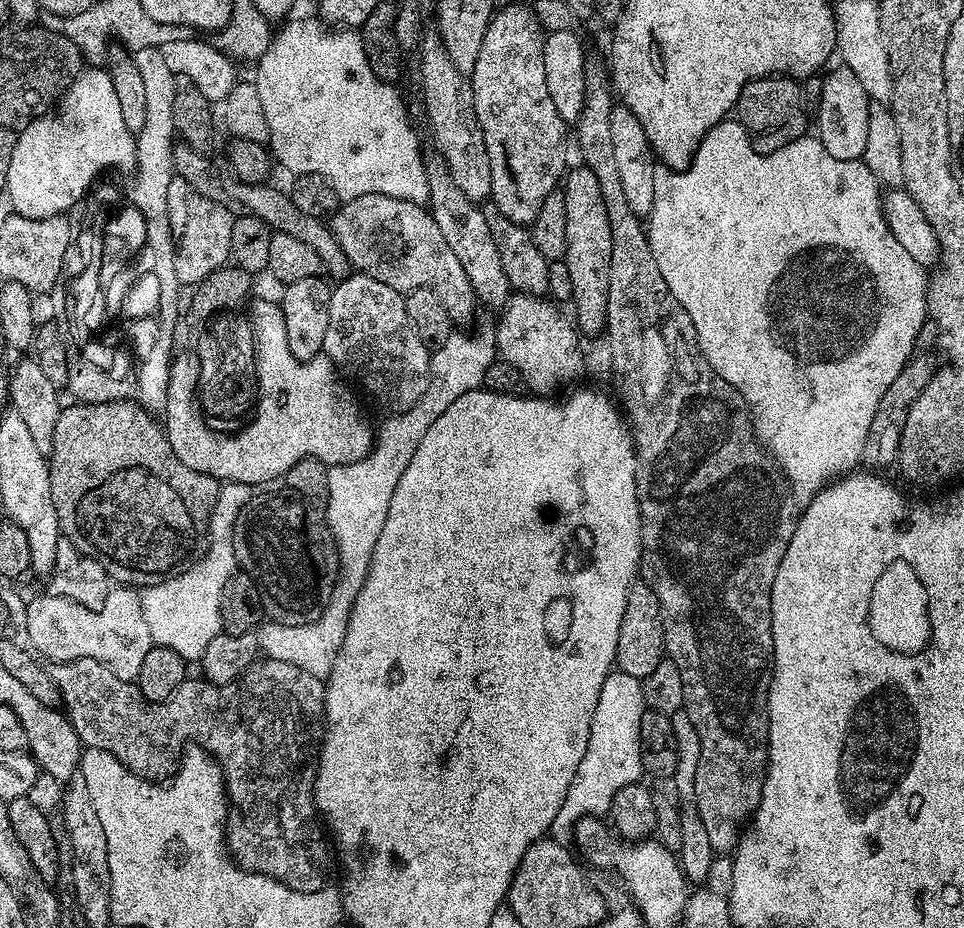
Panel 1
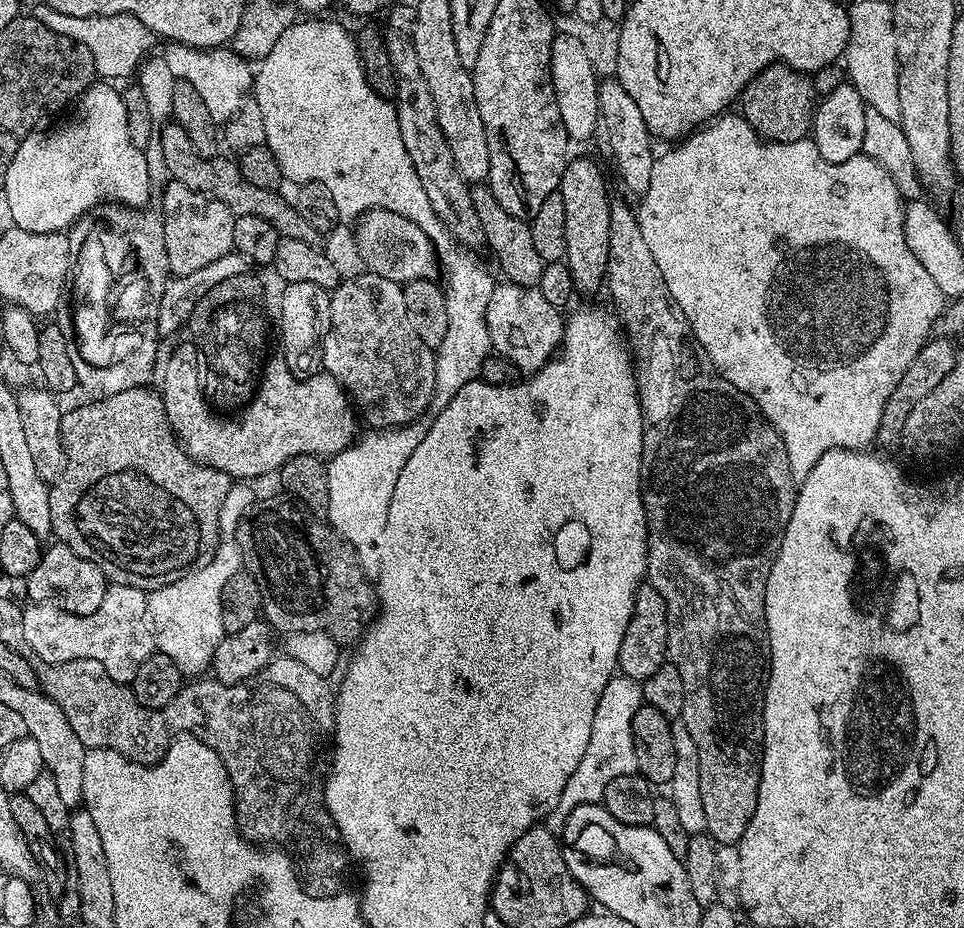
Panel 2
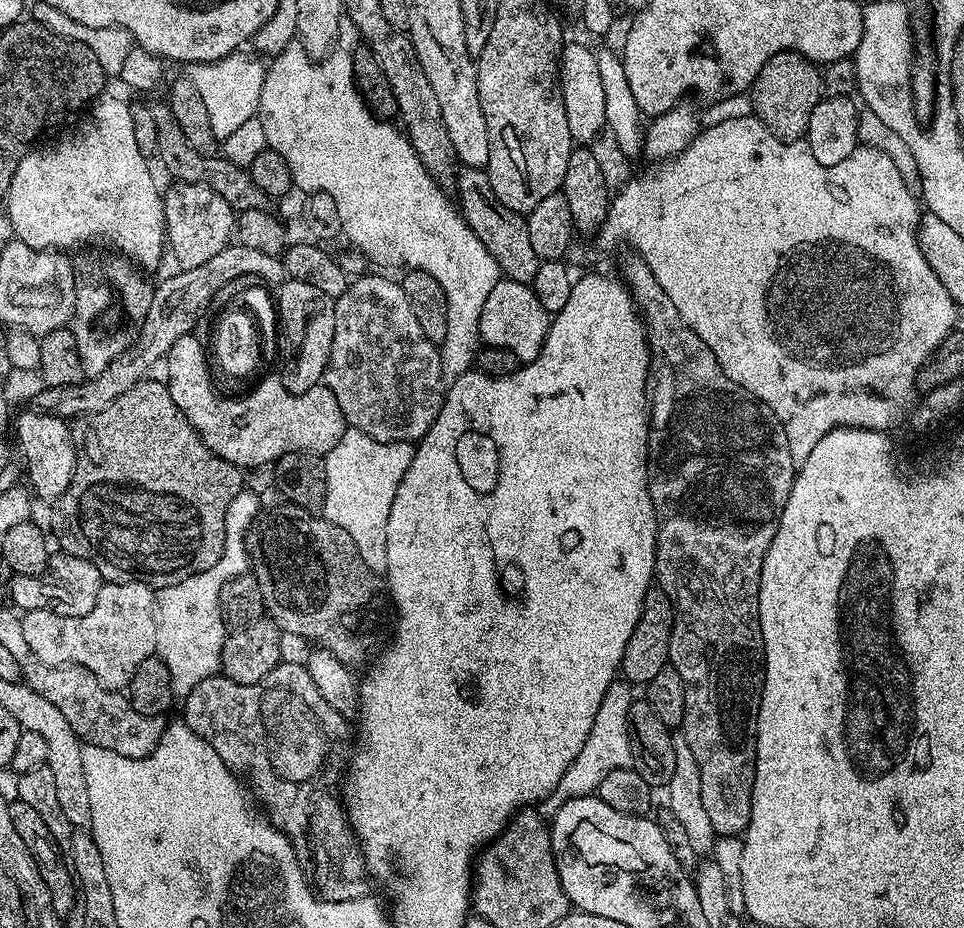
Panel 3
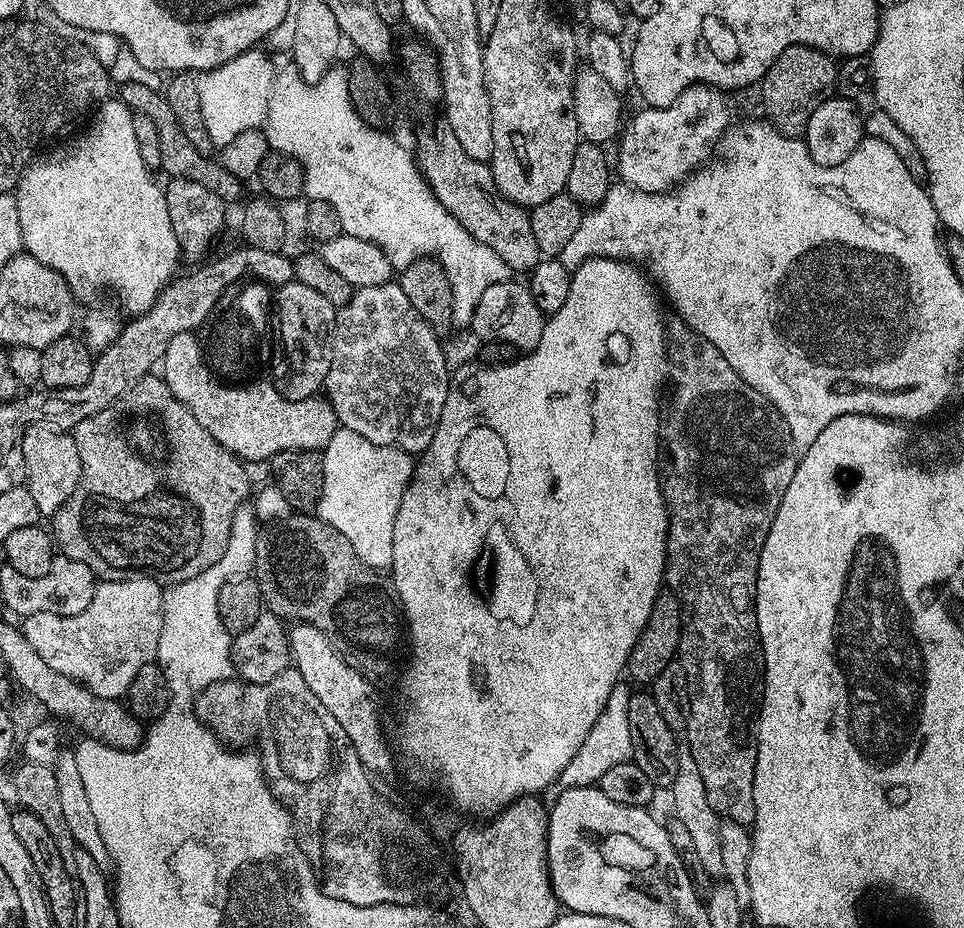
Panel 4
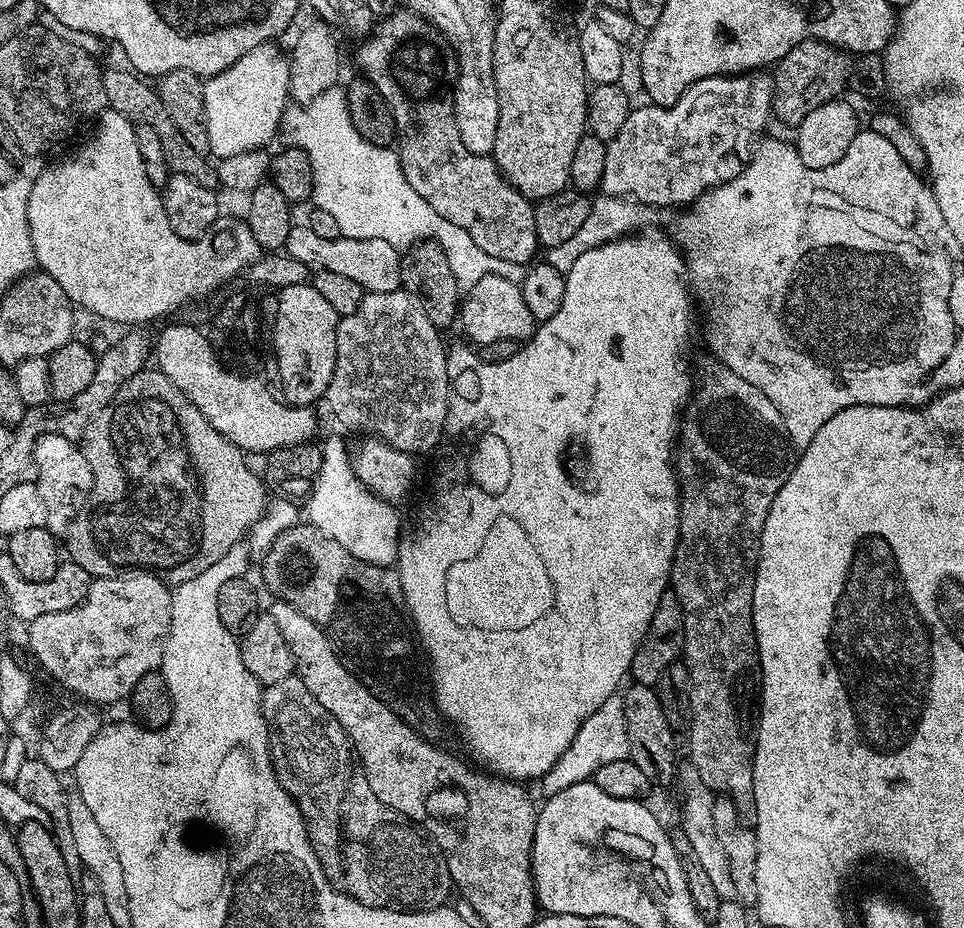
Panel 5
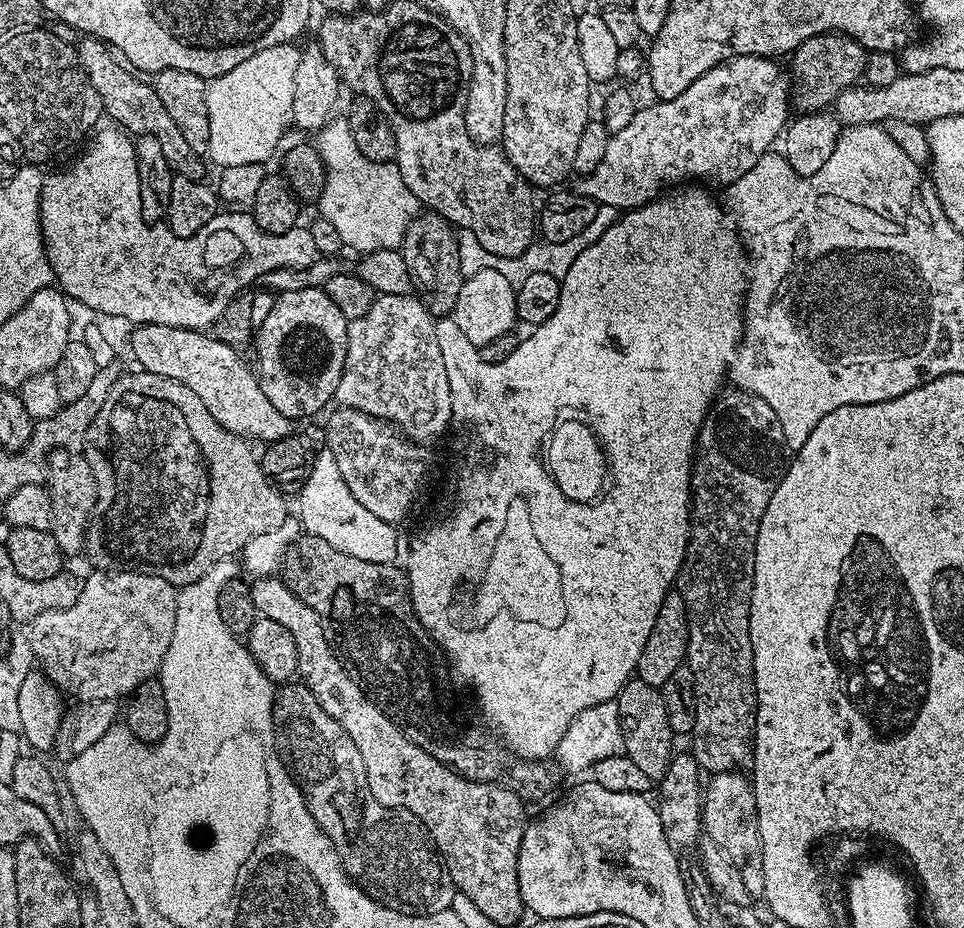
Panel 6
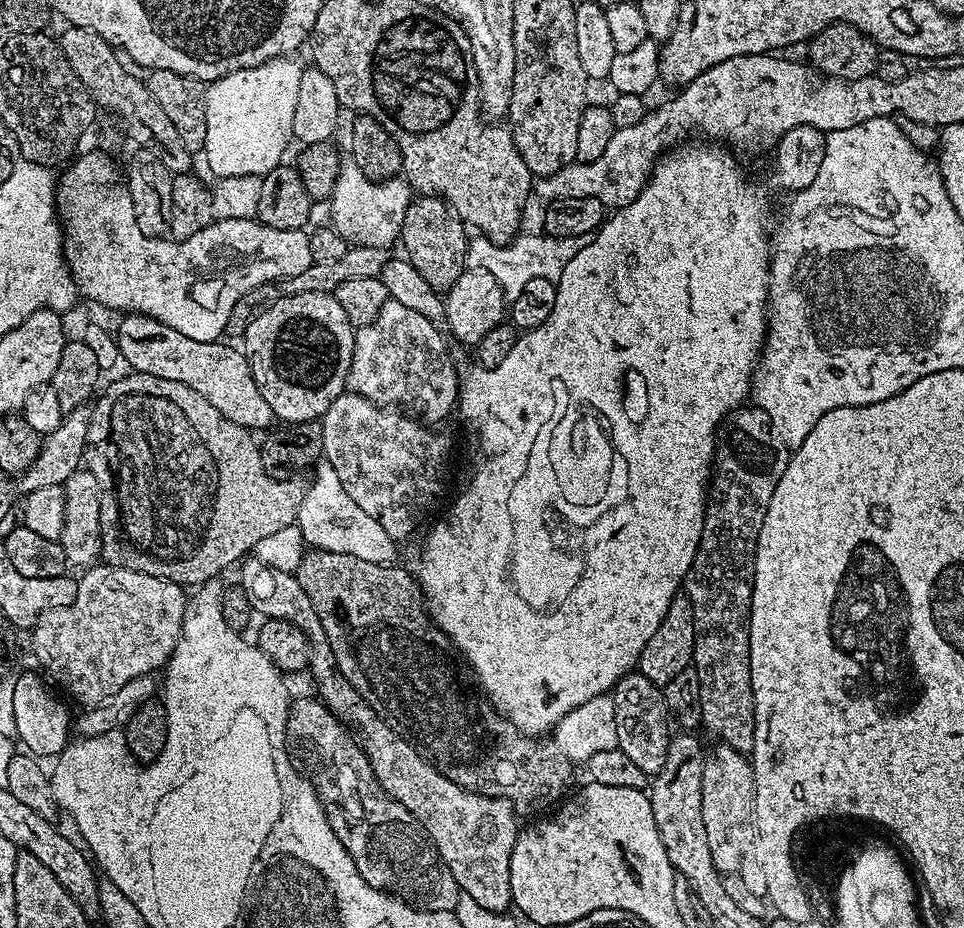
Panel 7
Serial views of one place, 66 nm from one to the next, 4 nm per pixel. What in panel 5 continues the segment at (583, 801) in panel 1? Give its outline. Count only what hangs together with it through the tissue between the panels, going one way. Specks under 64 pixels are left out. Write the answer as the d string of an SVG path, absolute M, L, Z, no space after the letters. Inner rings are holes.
M617 694L606 698L586 722L574 734L574 742L566 746L566 754L554 762L554 766L544 776L540 777L538 787L540 787L541 797L544 800L554 798L554 794L562 794L566 786L574 786L583 780L592 780L596 771L602 766L607 766L610 762L627 760L630 756L630 738L626 730L626 714L624 713L623 695Z

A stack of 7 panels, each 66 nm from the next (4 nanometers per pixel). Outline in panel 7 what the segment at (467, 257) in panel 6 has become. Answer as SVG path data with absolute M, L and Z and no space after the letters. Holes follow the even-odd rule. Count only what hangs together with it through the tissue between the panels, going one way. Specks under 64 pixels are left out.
M547 234L524 235L517 235L515 240L503 246L492 243L482 235L477 235L468 242L467 267L485 268L490 274L494 274L494 278L498 278L498 282L502 286L504 299L508 302L516 299L522 291L522 286L532 278L559 280L566 262L570 262L570 258L574 258L578 247L578 241L574 238L558 238Z

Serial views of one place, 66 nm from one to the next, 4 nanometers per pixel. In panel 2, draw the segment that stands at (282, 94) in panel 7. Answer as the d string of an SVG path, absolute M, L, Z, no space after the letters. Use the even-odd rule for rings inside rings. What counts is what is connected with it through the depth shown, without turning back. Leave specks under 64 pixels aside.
M169 43L165 48L168 49L163 50L162 57L166 62L166 66L170 66L170 74L174 74L177 80L190 82L190 86L194 86L194 90L198 90L198 95L202 98L202 102L206 102L206 106L210 109L210 114L216 121L227 122L243 106L245 100L249 99L250 93L254 88L253 65L240 57L231 47L191 48L185 44Z

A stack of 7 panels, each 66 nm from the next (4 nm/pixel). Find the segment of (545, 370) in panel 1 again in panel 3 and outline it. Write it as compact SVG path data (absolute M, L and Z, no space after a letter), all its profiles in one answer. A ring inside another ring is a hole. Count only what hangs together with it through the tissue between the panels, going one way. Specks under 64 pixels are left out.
M497 279L494 290L486 298L486 302L480 308L479 339L484 339L485 345L502 350L510 350L521 362L527 362L538 358L542 346L546 342L550 314L535 296L532 286L509 280Z

